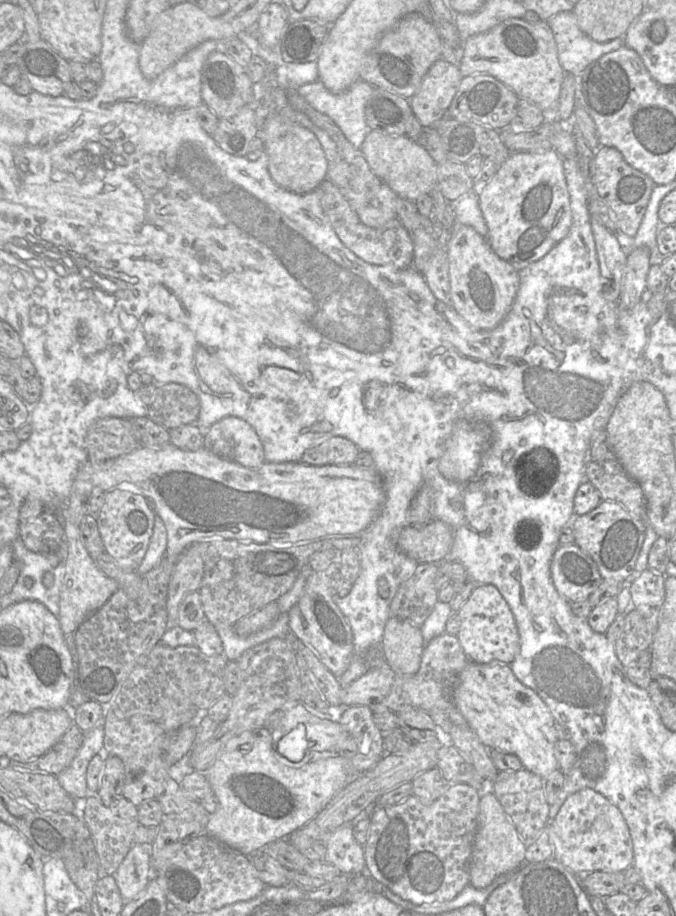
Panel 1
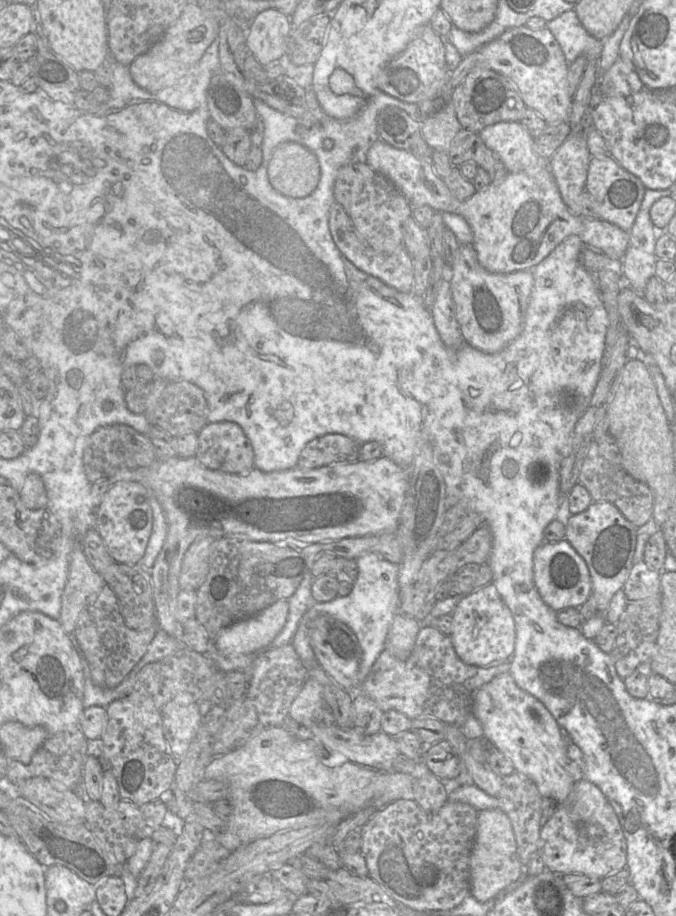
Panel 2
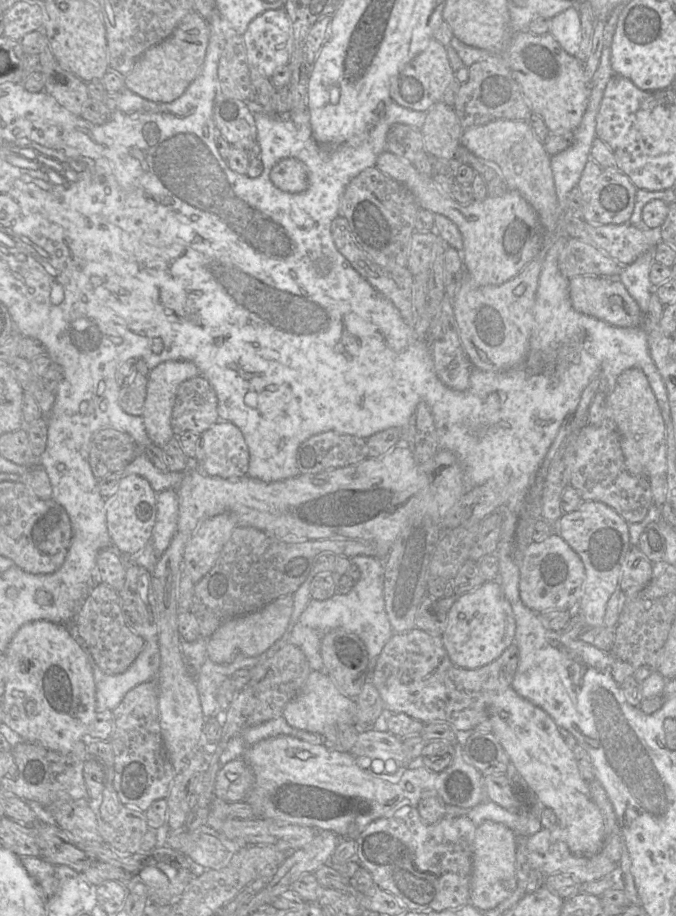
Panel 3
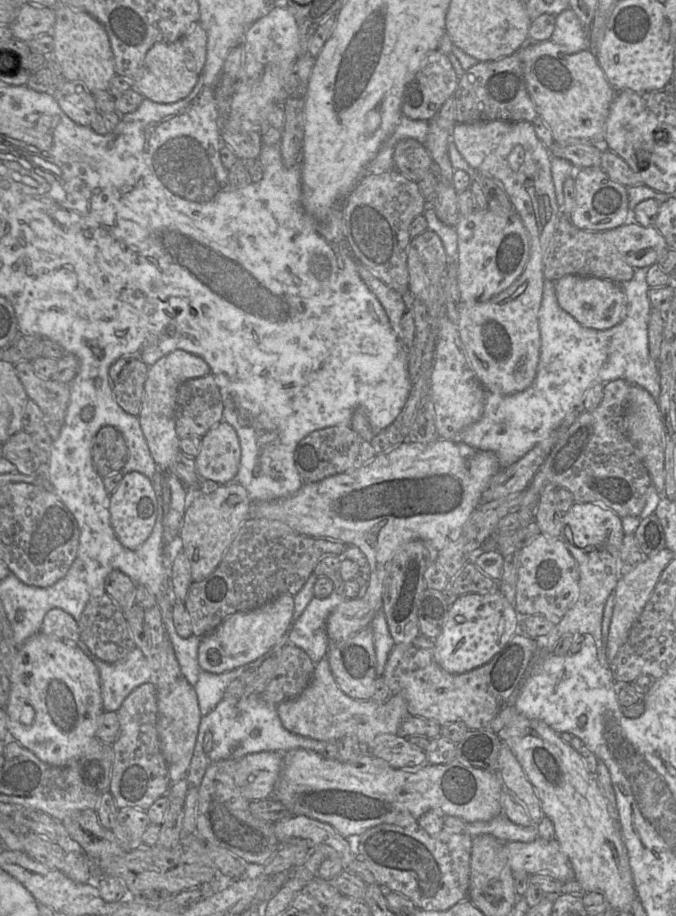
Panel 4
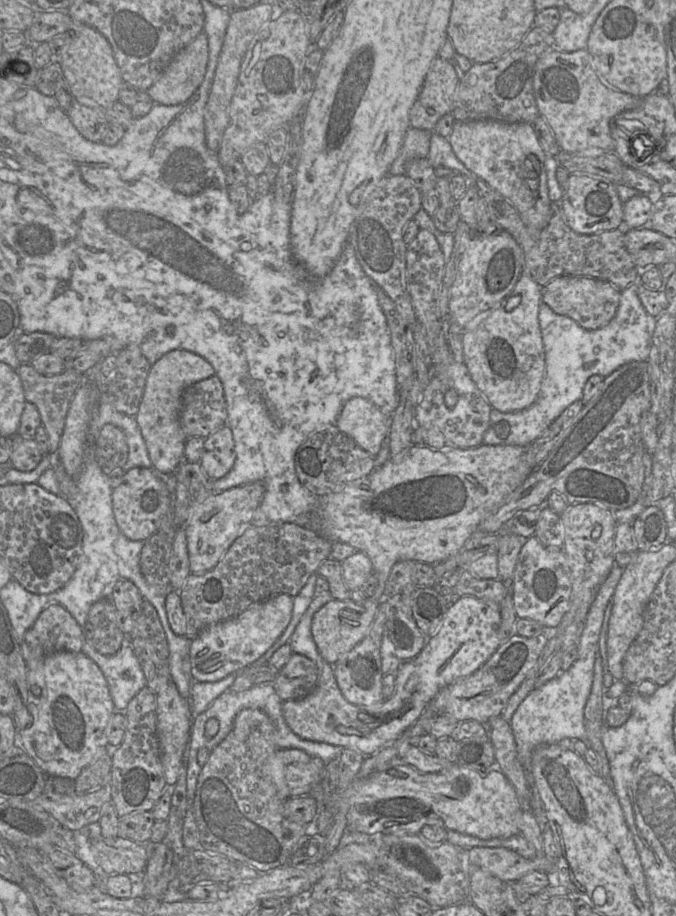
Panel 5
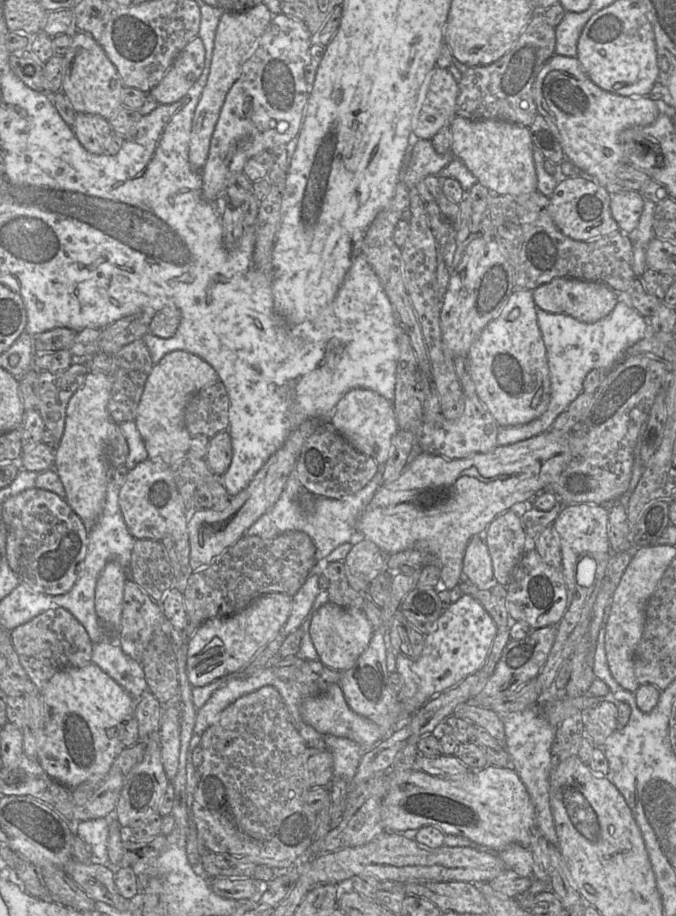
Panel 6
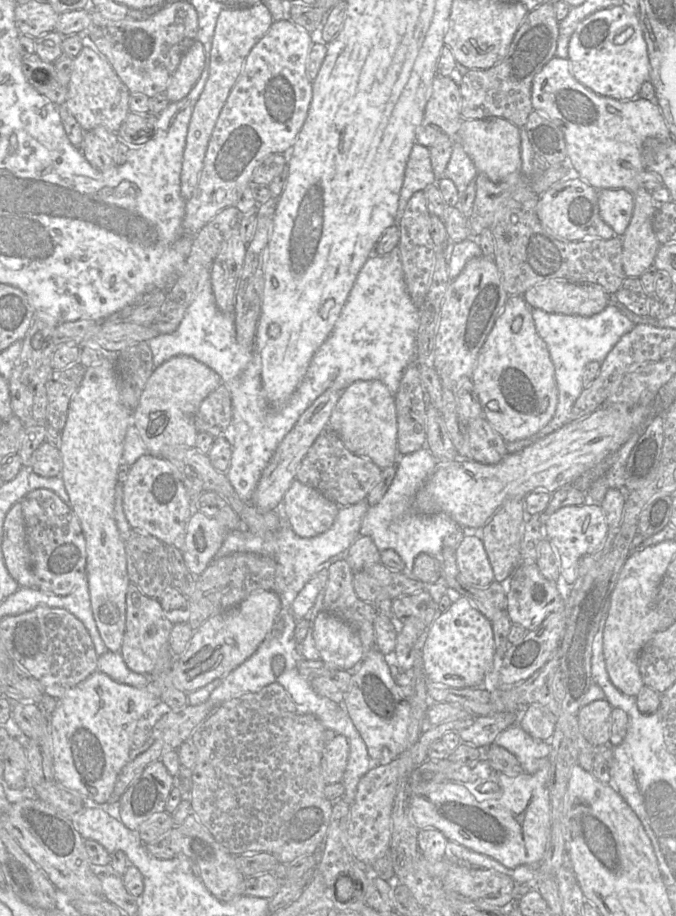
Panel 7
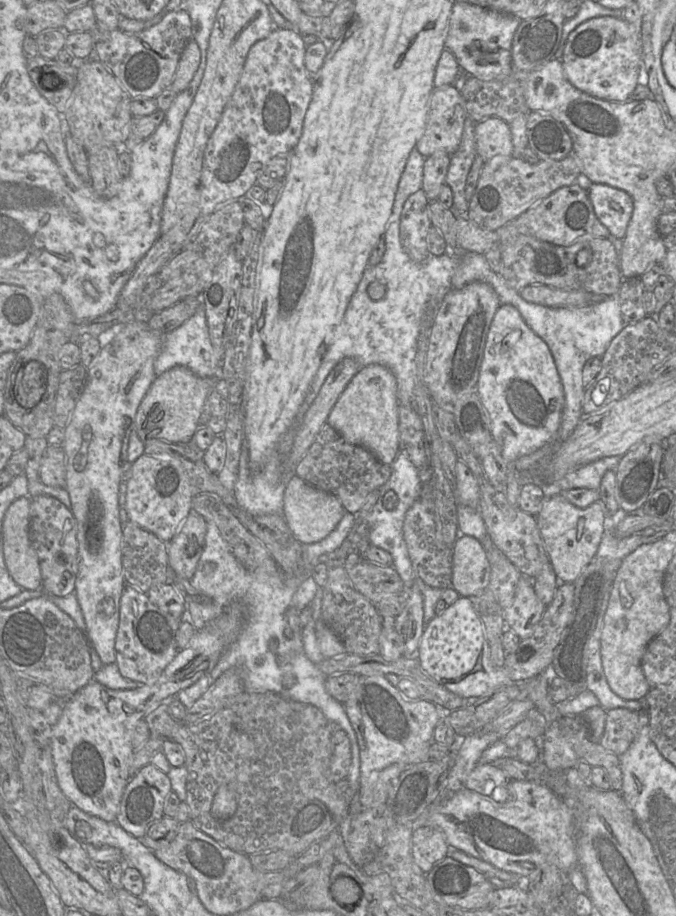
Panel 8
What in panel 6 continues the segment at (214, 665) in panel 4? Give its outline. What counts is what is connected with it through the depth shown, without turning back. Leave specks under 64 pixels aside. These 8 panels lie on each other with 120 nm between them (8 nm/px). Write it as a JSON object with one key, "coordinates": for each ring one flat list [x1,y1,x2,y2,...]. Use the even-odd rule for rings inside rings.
{"coordinates":[[282,593,259,596,243,610,205,621,187,640,186,670,192,687,205,686,246,667,277,634,289,617,292,597]]}

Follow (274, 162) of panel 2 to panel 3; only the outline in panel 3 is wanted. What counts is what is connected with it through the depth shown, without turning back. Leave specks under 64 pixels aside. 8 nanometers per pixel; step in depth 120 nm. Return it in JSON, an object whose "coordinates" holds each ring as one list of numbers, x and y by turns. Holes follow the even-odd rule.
{"coordinates":[[295,158,276,163,271,169,270,180,278,189,291,194,304,192,309,186,307,168]]}

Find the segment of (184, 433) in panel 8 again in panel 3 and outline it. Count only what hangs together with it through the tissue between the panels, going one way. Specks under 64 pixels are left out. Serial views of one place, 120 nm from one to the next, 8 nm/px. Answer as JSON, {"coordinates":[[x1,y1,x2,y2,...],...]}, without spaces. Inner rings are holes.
{"coordinates":[[170,360,158,364,148,374,146,398,142,413,145,430,159,448,163,448,174,437,171,426,172,411,179,386,186,380,201,375,199,367,189,360]]}

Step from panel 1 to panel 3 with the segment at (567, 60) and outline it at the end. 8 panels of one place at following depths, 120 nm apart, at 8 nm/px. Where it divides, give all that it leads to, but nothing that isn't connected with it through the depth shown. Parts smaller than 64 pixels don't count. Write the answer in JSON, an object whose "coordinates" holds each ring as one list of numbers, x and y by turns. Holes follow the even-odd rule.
{"coordinates":[[577,6,554,16,550,21,550,33,566,53,575,56,581,42,581,20]]}

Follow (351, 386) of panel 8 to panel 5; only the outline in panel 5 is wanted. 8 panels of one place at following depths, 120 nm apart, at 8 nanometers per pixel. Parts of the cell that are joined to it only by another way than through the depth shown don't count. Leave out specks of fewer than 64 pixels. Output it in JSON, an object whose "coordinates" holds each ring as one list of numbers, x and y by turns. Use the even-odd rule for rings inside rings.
{"coordinates":[[353,397,343,405,335,425,375,457,388,438,390,419,371,401]]}

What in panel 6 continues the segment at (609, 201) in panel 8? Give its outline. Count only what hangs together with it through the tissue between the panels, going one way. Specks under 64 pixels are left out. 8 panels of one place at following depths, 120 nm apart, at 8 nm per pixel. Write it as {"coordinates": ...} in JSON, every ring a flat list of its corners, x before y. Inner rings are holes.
{"coordinates":[[620,190,610,194,610,211,619,230,628,235,638,223,644,206,644,198,635,190]]}

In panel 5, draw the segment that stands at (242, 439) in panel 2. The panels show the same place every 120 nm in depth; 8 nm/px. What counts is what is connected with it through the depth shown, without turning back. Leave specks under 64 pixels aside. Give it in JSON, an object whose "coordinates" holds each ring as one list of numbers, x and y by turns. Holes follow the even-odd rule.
{"coordinates":[[228,424,205,438,200,464,210,479,224,477,232,469,235,459,235,442]]}

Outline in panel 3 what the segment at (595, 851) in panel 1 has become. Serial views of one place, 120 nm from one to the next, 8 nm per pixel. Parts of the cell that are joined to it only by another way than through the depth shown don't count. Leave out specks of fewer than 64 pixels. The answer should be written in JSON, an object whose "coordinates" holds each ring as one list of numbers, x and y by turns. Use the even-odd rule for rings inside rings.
{"coordinates":[[597,779,588,782,591,797,599,808,604,823,604,843,602,849,591,857,576,856,569,849,558,824,551,828,541,828,527,838,527,857,530,870,537,869,545,875,570,875,580,883,599,880,617,872,622,854,623,835,613,805,601,783]]}

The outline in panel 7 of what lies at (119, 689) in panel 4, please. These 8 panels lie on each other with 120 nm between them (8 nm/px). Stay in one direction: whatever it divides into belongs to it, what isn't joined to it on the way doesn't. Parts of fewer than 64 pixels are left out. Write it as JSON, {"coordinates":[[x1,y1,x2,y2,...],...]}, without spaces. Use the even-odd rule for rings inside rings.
{"coordinates":[[107,650,104,654,98,656,97,670,118,683,127,684,135,688,143,688,149,682,149,675,131,671,119,652]]}

